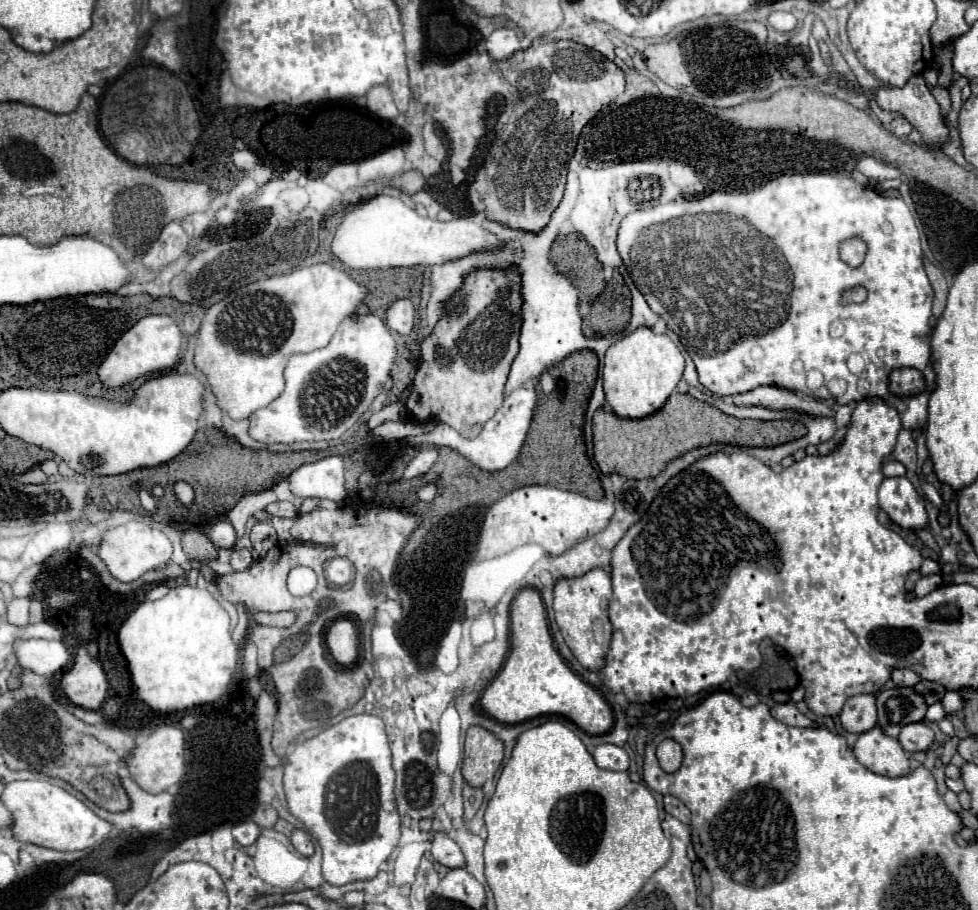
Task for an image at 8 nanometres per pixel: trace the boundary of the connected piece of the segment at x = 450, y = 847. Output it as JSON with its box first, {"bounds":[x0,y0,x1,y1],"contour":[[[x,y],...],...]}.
{"bounds":[430,831,466,869],"contour":[[[440,831],[432,833],[432,849],[430,849],[430,853],[440,865],[446,865],[450,869],[466,865],[460,847],[446,833],[440,833]]]}

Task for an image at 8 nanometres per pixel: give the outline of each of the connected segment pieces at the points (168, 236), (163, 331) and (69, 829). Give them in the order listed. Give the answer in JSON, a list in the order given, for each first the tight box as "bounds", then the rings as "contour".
[{"bounds":[142,221,188,269],"contour":[[[170,221],[162,227],[158,239],[144,253],[142,261],[148,269],[162,269],[164,265],[176,261],[188,249],[188,233],[180,225],[180,221]]]},{"bounds":[98,317,182,387],"contour":[[[144,317],[134,327],[128,329],[120,339],[116,339],[114,349],[104,357],[102,367],[98,367],[98,377],[106,387],[122,387],[138,377],[144,377],[152,371],[168,369],[178,361],[182,347],[182,331],[170,317]]]},{"bounds":[2,781,112,851],"contour":[[[14,781],[4,789],[2,803],[14,815],[14,837],[24,843],[58,851],[82,851],[98,845],[112,831],[112,825],[106,819],[100,819],[78,797],[48,781]]]}]

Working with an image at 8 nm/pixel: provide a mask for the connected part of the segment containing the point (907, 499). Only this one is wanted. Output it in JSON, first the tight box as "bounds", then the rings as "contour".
{"bounds":[878,477,928,529],"contour":[[[906,477],[884,479],[878,491],[880,507],[902,529],[928,529],[924,499]]]}

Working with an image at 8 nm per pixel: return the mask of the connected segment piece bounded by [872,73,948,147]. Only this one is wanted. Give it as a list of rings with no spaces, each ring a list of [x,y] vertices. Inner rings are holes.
[[[922,73],[912,75],[904,87],[878,87],[878,89],[872,89],[872,95],[880,109],[890,111],[890,113],[900,113],[904,119],[908,119],[914,125],[914,129],[918,129],[922,133],[922,139],[926,145],[942,147],[942,143],[948,139],[948,127],[940,115],[940,105],[928,91]]]

